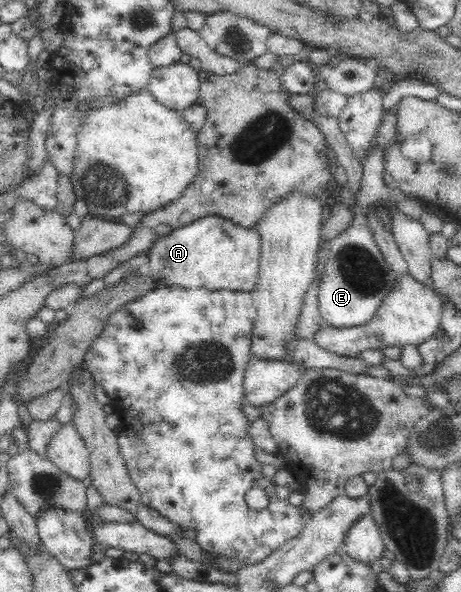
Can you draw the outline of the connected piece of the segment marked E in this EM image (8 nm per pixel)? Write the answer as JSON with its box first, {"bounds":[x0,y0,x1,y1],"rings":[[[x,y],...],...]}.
{"bounds":[318,205,397,328],"rings":[[[365,205],[351,206],[351,225],[330,241],[324,272],[320,277],[318,310],[324,324],[337,328],[363,325],[373,319],[381,302],[393,290],[397,279],[385,261],[366,222]]]}

